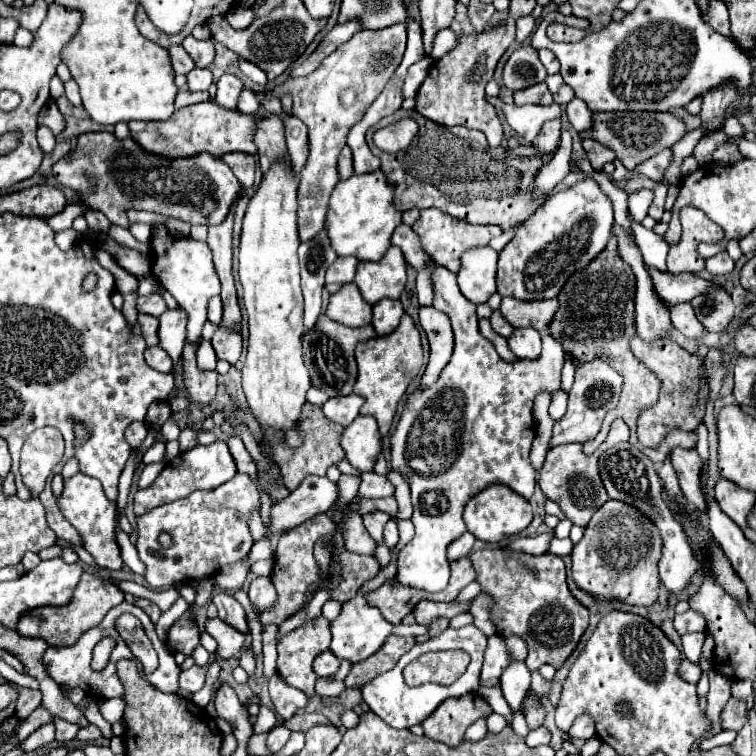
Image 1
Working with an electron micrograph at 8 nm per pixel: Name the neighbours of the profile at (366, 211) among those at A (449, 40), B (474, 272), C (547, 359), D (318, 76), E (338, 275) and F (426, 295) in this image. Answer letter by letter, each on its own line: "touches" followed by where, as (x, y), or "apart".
A: apart
B: apart
C: touches (392, 233)
D: touches (327, 203)
E: touches (349, 256)
F: apart

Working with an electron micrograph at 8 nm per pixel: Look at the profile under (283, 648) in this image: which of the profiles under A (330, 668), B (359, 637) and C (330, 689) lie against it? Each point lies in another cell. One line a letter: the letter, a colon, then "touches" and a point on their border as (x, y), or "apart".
A: touches (314, 659)
B: touches (330, 634)
C: touches (314, 687)

